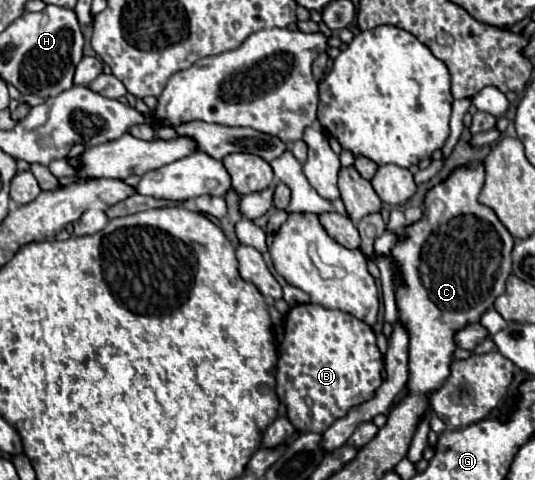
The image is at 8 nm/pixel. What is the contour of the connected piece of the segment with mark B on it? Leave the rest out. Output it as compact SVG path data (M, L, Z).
M318 304L292 306L286 314L286 332L278 360L276 372L276 394L286 404L288 418L298 432L318 432L324 434L338 418L346 416L350 408L370 400L376 388L382 384L384 360L376 346L376 334L362 320L340 312L328 310Z

